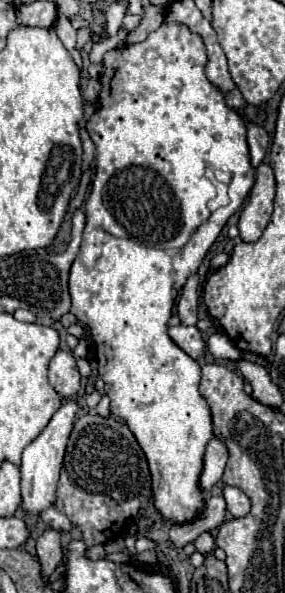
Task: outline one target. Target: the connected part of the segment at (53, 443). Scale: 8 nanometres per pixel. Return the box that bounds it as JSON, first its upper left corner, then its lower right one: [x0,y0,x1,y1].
[21,400,79,516]

